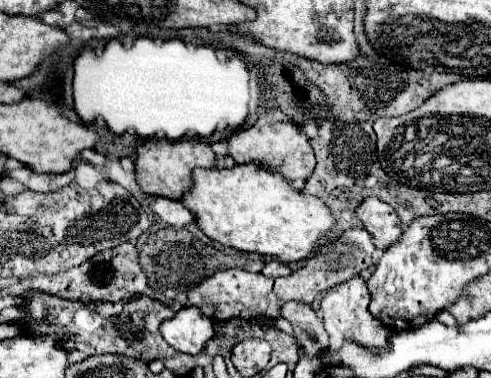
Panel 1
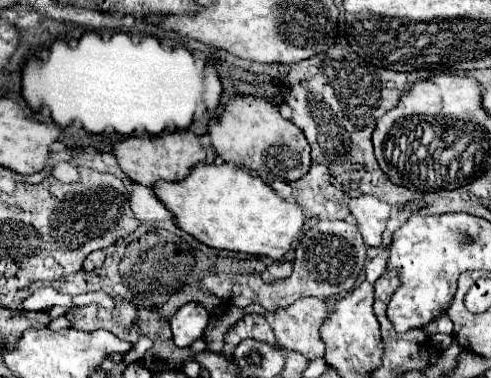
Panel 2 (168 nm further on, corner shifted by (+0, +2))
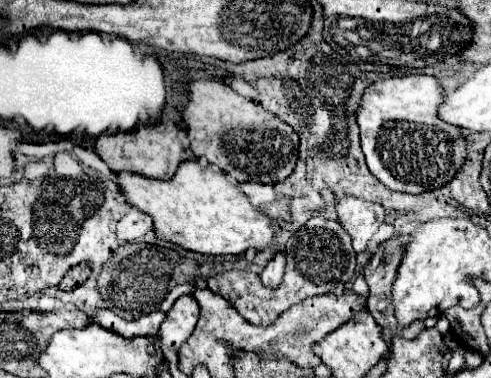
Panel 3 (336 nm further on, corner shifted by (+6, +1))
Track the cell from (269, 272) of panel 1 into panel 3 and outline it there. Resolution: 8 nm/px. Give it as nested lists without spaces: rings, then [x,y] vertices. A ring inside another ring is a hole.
[[[278,252],[278,254],[268,262],[268,266],[264,268],[264,272],[260,274],[264,286],[276,288],[276,286],[282,282],[282,276],[284,276],[284,264],[286,264],[286,258],[284,258],[282,252]]]

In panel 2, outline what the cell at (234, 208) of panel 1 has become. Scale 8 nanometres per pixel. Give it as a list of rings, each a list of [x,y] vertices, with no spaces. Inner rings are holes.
[[[198,163],[180,183],[158,183],[154,193],[174,213],[178,227],[208,247],[266,255],[280,261],[304,227],[304,207],[282,199],[266,179],[254,177],[234,163]]]

